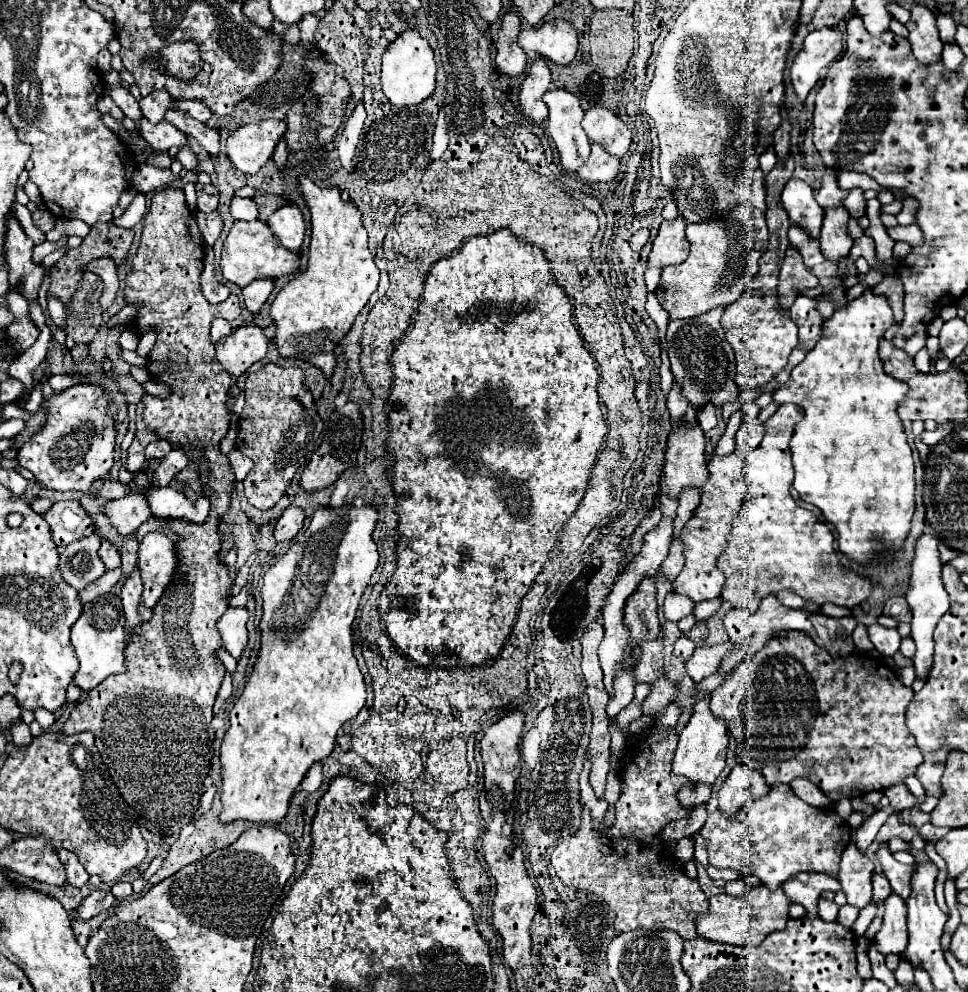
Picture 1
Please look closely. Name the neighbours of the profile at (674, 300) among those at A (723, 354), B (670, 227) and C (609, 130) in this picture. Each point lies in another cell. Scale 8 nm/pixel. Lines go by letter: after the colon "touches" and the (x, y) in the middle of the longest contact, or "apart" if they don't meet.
A: touches (697, 315)
B: touches (688, 252)
C: apart

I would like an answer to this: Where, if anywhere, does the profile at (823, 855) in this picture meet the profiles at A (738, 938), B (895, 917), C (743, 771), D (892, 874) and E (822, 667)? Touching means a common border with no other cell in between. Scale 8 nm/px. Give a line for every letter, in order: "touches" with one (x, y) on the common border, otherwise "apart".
A: touches (768, 887)
B: apart
C: touches (743, 805)
D: apart
E: touches (779, 782)

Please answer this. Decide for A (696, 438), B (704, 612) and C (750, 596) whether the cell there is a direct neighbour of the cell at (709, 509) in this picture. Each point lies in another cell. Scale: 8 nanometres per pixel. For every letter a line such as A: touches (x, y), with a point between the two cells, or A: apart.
A: touches (708, 476)
B: touches (707, 599)
C: touches (740, 510)

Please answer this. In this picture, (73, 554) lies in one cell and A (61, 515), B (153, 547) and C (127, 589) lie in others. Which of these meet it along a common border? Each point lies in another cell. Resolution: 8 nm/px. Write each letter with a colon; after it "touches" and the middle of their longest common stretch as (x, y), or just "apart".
A: touches (76, 540)
B: apart
C: apart

